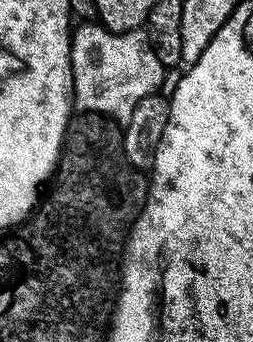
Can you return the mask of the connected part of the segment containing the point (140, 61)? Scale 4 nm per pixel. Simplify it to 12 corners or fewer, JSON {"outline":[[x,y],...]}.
{"outline":[[142,29],[70,37],[74,107],[124,126],[162,89]]}

